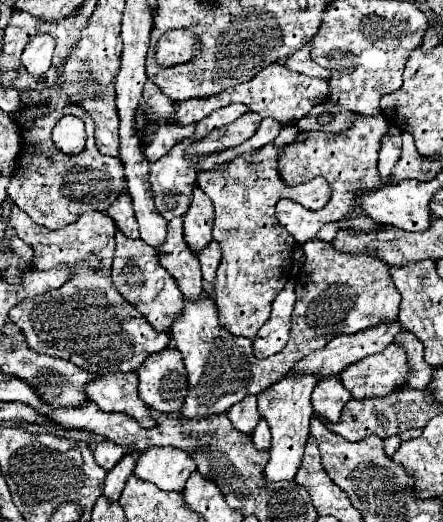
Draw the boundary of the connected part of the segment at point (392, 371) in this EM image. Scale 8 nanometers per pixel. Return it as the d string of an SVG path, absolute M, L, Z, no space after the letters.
M392 343L386 351L352 363L342 371L340 379L354 399L368 399L386 397L404 389L408 375L410 367L406 351L398 343Z

